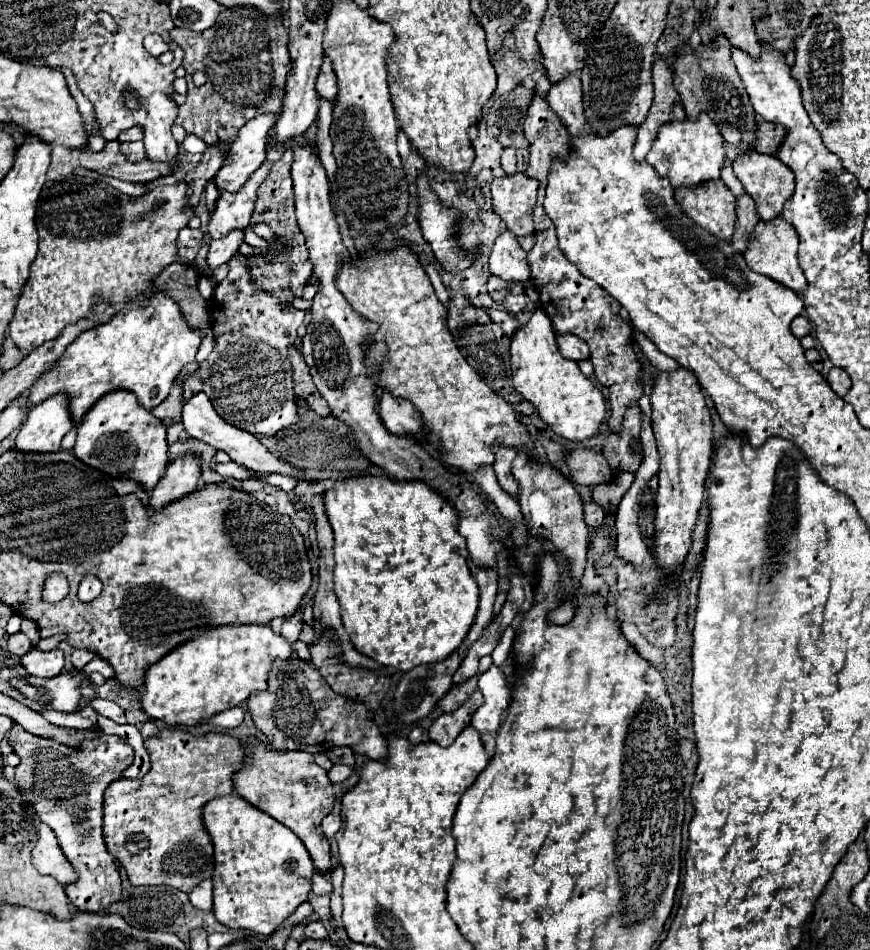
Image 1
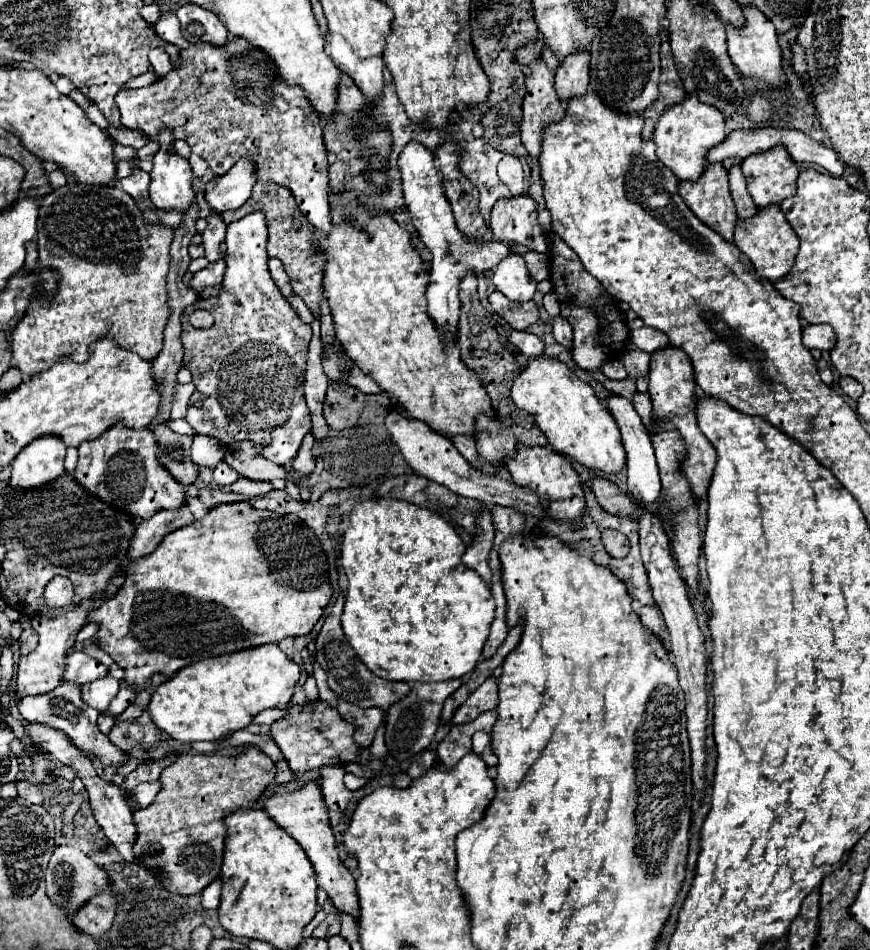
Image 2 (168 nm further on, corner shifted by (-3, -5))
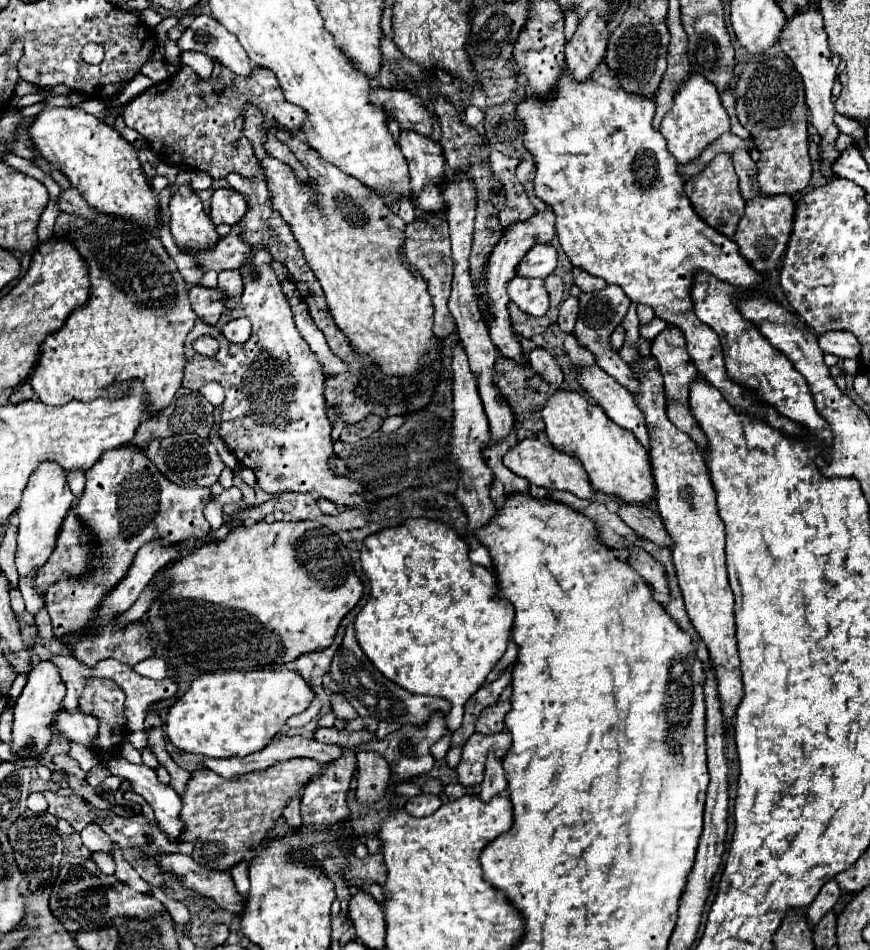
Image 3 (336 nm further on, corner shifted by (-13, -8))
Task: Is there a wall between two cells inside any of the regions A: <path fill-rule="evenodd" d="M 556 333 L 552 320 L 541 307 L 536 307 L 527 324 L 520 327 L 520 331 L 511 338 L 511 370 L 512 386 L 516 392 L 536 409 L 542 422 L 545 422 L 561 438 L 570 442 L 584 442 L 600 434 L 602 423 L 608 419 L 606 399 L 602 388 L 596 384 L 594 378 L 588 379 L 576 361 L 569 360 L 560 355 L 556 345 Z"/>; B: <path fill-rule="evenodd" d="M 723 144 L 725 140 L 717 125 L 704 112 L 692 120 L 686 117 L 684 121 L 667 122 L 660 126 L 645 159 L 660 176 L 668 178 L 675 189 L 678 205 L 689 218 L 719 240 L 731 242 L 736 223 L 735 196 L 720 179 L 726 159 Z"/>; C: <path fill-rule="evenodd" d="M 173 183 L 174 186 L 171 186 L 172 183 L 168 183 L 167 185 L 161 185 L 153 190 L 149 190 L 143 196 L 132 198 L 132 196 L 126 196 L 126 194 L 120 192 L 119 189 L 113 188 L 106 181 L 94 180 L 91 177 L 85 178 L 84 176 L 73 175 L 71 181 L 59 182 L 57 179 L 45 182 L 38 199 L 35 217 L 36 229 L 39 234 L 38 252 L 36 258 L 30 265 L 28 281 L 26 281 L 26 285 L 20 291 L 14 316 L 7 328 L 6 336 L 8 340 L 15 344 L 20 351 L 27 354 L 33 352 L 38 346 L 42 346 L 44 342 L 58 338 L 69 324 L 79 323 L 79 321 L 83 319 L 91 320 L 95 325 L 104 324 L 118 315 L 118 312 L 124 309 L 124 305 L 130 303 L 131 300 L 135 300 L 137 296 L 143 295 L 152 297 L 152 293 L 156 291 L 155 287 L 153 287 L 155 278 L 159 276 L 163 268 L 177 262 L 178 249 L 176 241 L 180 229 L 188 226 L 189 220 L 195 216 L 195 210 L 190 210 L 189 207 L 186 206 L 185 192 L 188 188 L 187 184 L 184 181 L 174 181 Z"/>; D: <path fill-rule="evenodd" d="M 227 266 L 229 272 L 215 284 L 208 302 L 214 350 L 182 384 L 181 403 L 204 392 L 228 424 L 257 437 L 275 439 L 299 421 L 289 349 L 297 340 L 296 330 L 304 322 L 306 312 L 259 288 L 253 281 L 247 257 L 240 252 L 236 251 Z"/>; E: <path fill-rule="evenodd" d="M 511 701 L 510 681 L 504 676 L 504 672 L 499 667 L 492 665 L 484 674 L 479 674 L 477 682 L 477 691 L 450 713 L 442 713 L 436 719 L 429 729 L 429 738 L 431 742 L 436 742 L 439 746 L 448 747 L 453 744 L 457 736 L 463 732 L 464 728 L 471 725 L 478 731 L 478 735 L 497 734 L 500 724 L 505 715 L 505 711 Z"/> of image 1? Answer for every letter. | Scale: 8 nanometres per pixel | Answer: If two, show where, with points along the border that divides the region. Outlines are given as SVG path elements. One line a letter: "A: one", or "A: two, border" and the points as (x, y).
A: one
B: two, border (719, 179), (708, 179), (702, 183), (682, 185), (675, 189)
C: one
D: one
E: two, border (477, 691), (481, 693), (483, 702), (472, 714), (471, 724)

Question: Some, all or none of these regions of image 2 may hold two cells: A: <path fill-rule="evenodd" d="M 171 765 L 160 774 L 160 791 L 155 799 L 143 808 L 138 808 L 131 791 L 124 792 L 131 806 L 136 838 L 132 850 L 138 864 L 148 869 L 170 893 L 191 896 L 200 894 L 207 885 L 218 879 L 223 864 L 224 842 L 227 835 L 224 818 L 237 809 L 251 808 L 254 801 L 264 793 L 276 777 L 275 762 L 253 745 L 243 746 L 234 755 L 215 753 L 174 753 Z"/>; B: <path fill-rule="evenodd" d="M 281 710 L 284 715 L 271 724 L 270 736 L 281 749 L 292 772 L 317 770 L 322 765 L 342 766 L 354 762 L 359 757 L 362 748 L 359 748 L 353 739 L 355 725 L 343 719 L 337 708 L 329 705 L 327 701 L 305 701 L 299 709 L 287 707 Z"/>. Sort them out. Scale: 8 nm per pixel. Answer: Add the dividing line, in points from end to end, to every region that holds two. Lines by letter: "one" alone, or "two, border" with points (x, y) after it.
A: one
B: one

